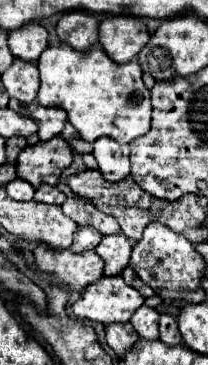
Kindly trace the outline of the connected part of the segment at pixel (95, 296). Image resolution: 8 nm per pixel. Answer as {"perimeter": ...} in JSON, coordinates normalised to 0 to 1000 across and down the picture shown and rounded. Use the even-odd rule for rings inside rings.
{"perimeter":[[[486,756],[389,800],[389,816],[341,844],[389,877],[514,893],[534,882],[611,882],[688,827],[697,816],[601,778],[582,756]]]}

